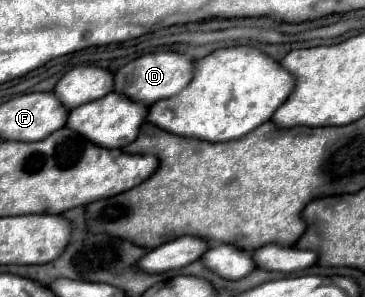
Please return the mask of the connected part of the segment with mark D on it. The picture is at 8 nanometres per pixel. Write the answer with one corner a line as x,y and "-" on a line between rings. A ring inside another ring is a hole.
154,52
122,66
114,74
114,92
130,98
132,102
142,102
146,106
152,106
152,102
158,102
160,98
170,98
172,94
184,90
184,86
188,86
188,82
192,80
192,74
194,74
194,62
188,56
176,52

